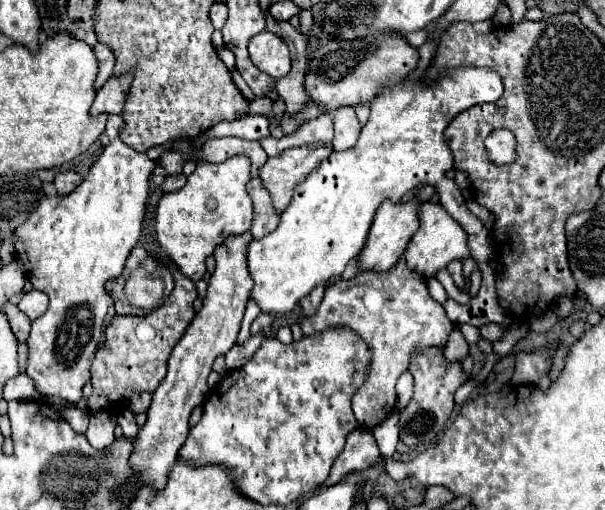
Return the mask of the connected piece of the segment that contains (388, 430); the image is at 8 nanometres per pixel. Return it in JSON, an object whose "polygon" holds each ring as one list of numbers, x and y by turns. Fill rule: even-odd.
{"polygon":[[396,412,390,414,386,420,382,420,378,426,374,426,372,434,380,446,382,456,392,458,392,454,396,452,396,444,398,444,398,416,396,416]]}

